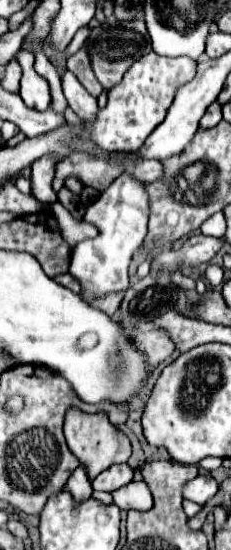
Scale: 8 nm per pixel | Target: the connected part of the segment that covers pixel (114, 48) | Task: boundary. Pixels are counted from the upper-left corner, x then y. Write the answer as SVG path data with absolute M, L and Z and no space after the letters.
M142 19L132 21L118 21L114 25L98 25L90 31L90 37L86 41L86 47L90 51L92 69L102 83L104 89L112 89L116 83L120 83L122 75L128 71L128 67L134 63L134 47L136 47L136 59L140 59L144 53L152 51L148 41L148 31Z

